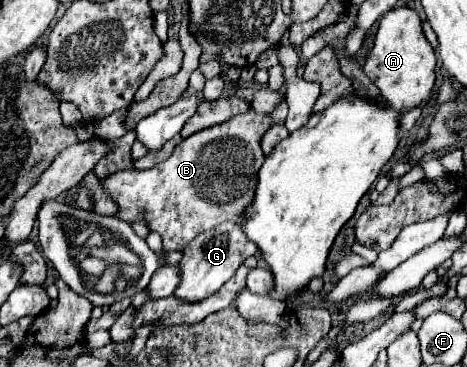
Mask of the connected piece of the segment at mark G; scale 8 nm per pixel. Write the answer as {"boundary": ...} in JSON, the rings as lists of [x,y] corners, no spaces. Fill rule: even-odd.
{"boundary":[[[222,223],[216,229],[210,229],[202,235],[198,235],[194,241],[190,241],[184,247],[184,257],[180,261],[180,271],[182,271],[182,283],[174,291],[176,297],[184,301],[200,301],[212,293],[216,293],[244,263],[246,257],[256,255],[258,245],[254,245],[250,239],[244,237],[240,225],[230,225]]]}

